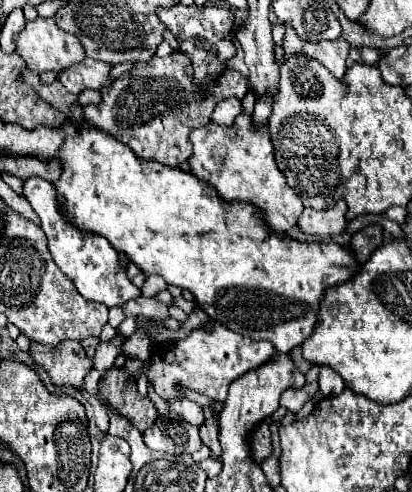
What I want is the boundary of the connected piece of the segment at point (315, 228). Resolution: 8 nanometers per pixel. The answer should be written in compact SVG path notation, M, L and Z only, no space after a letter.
M344 199L326 211L304 209L298 219L298 227L302 231L314 233L314 235L338 235L348 225L346 211L348 211L348 207L346 207Z

